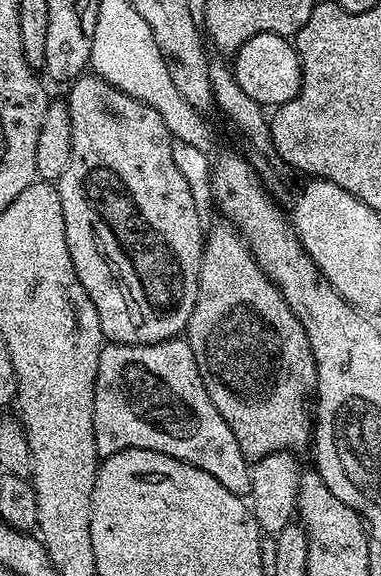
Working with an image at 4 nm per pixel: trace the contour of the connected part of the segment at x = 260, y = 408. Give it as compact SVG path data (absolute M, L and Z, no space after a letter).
M230 224L222 225L206 231L199 265L197 300L185 331L187 342L193 348L193 360L197 360L197 372L201 372L201 380L205 384L205 392L209 392L209 400L213 400L213 408L221 412L247 459L300 452L313 442L313 414L309 403L317 380L307 333L285 304L279 288L256 264L239 231Z

